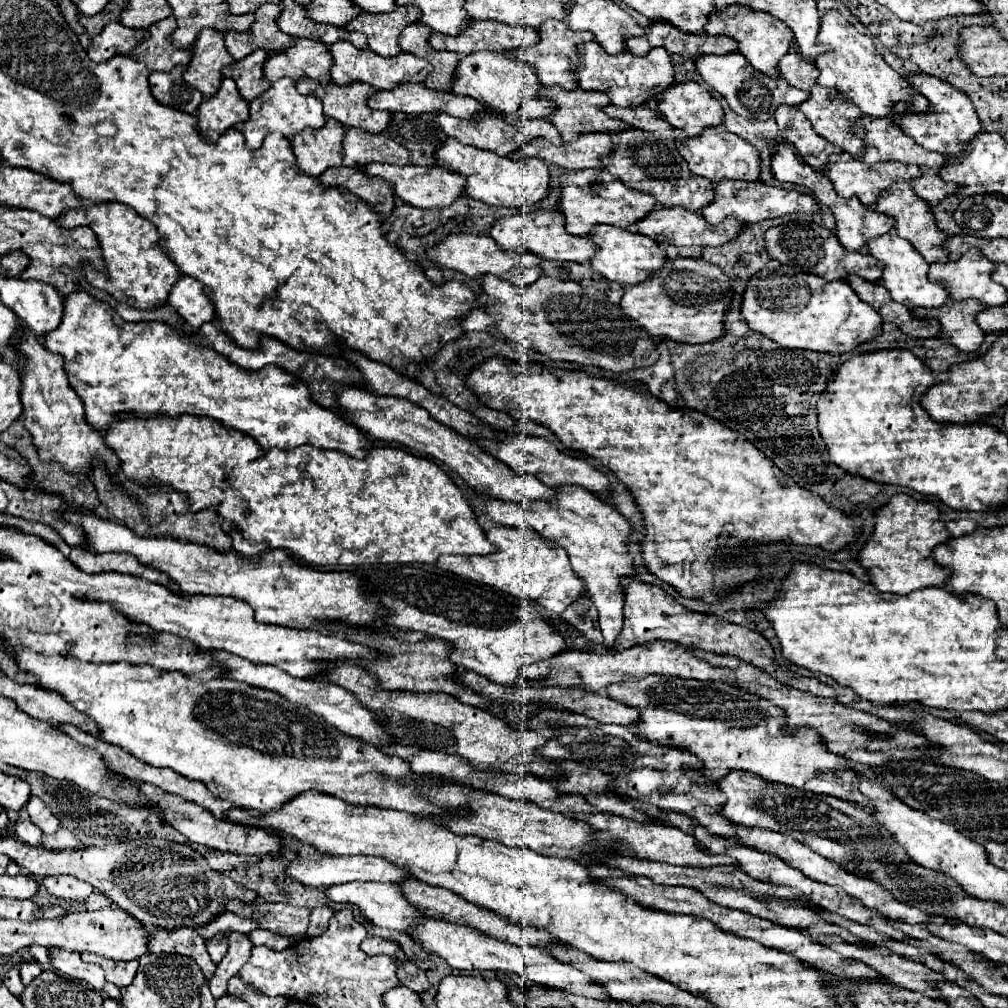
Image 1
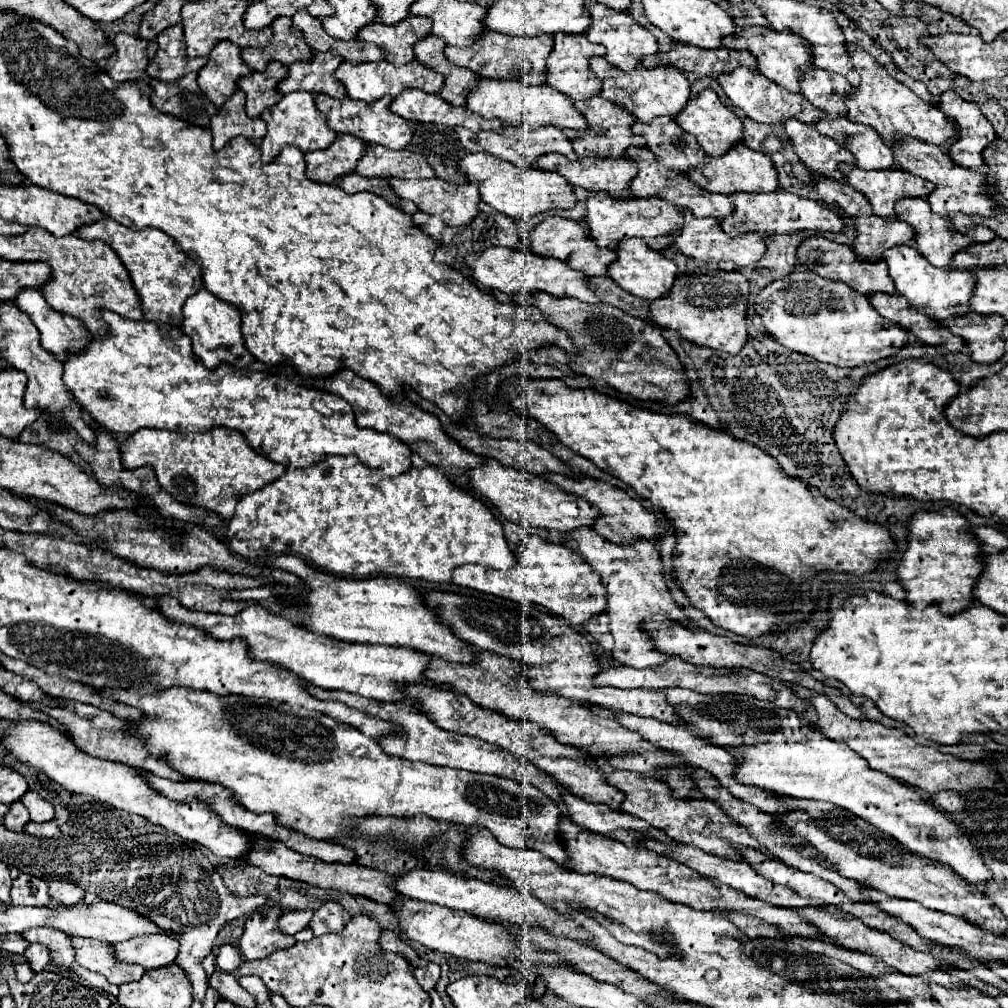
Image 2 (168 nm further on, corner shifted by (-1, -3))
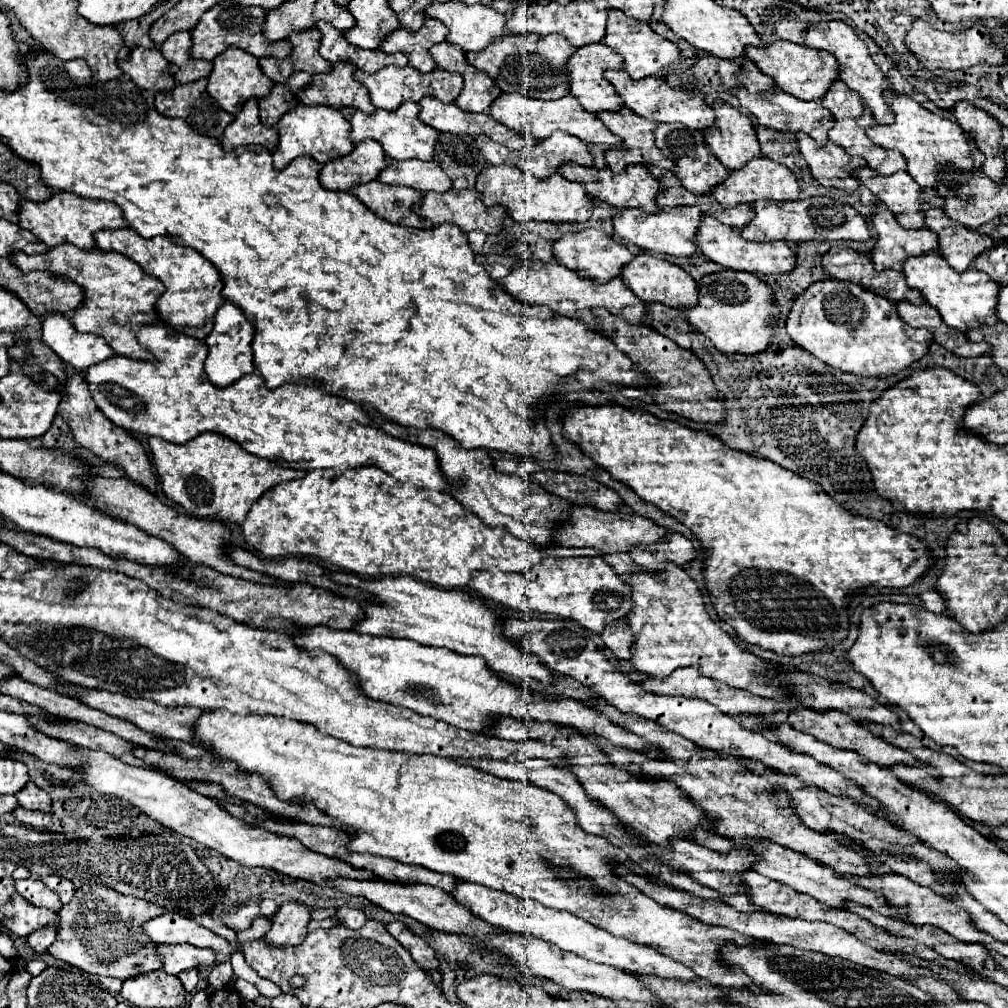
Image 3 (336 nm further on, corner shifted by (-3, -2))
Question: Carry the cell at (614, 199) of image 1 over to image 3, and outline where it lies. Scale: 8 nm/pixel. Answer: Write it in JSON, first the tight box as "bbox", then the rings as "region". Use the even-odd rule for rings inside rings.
{"bbox":[613,207,701,257],"region":[[[671,207],[669,211],[659,209],[659,213],[645,213],[641,209],[623,209],[621,213],[615,209],[613,213],[613,229],[619,239],[625,243],[633,243],[649,253],[665,253],[673,257],[691,257],[695,255],[695,233],[701,223],[699,207]]]}

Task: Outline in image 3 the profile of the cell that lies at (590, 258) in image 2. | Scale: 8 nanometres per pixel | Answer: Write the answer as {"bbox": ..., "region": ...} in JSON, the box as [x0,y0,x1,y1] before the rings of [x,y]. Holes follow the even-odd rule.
{"bbox":[553,227,633,283],"region":[[[593,227],[577,231],[577,233],[567,233],[561,239],[557,239],[553,243],[553,257],[561,265],[565,265],[569,269],[575,269],[579,275],[595,279],[599,283],[605,283],[605,281],[617,277],[621,267],[627,265],[633,259],[631,251],[623,243],[617,243],[613,237],[609,237],[603,231],[593,229]]]}

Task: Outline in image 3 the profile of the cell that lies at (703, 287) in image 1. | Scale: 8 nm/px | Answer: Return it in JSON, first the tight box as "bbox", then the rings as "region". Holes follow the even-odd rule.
{"bbox":[681,269,779,355],"region":[[[729,269],[707,275],[705,285],[699,287],[697,305],[685,307],[681,311],[683,311],[683,315],[687,315],[687,321],[691,321],[691,325],[695,329],[699,329],[719,351],[723,351],[723,353],[743,353],[743,355],[753,355],[753,353],[765,351],[771,345],[771,341],[773,341],[771,323],[773,323],[775,315],[779,313],[779,309],[773,307],[771,289],[767,287],[767,283],[763,279],[759,279],[755,273],[729,271]]]}

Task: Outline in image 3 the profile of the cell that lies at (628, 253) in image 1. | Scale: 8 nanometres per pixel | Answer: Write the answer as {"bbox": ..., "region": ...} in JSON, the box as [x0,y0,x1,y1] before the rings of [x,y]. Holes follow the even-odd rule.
{"bbox":[621,251,697,307],"region":[[[641,251],[621,269],[621,279],[627,287],[645,303],[663,303],[667,307],[691,307],[697,303],[697,283],[691,275],[687,275],[679,265],[669,263],[665,259],[657,259],[651,253]]]}

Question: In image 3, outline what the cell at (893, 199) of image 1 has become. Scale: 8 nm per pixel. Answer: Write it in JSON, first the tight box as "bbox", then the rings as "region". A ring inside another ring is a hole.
{"bbox":[925,209,995,273],"region":[[[943,209],[925,211],[925,227],[939,235],[939,255],[959,273],[969,269],[973,259],[995,245],[989,235],[979,235],[949,219]]]}

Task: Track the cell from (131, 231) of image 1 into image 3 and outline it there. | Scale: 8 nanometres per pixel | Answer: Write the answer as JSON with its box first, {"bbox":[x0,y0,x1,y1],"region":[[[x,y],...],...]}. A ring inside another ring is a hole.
{"bbox":[95,227,225,329],"region":[[[129,227],[101,229],[95,233],[95,243],[103,251],[117,251],[127,255],[129,259],[139,263],[147,275],[153,275],[165,285],[165,291],[157,299],[157,311],[165,325],[191,327],[191,329],[209,327],[213,323],[217,307],[225,303],[225,299],[221,297],[221,287],[223,287],[221,275],[213,267],[213,263],[203,259],[203,255],[199,255],[195,249],[177,245],[165,235],[143,239]]]}

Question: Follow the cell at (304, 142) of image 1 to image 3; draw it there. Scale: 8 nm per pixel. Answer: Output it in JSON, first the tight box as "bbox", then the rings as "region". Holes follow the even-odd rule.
{"bbox":[319,139,389,191],"region":[[[365,139],[355,145],[351,155],[327,161],[321,167],[319,181],[325,189],[349,191],[357,183],[373,181],[387,165],[389,157],[385,157],[383,147],[377,141]]]}

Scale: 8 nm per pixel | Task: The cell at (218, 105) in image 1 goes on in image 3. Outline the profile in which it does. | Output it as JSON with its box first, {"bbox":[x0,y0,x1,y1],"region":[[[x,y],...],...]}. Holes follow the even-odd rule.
{"bbox":[221,99,277,151],"region":[[[249,99],[237,117],[227,125],[221,145],[225,151],[233,151],[237,145],[263,145],[273,151],[277,147],[277,129],[259,123],[257,101]]]}

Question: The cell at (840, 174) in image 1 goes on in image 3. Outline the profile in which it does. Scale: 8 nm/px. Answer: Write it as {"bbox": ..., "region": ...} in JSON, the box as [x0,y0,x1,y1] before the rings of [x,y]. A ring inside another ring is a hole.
{"bbox":[863,171,943,229],"region":[[[897,171],[893,175],[875,173],[873,177],[863,179],[863,185],[885,203],[895,219],[907,229],[923,227],[921,203],[929,203],[931,207],[943,205],[943,197],[933,187],[919,187],[907,171]]]}

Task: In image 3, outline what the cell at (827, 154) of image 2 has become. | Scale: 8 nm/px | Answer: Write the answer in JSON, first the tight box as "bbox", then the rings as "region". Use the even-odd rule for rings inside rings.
{"bbox":[797,135,859,193],"region":[[[797,135],[797,147],[809,165],[811,175],[821,185],[837,187],[847,193],[859,189],[859,181],[851,177],[853,157],[843,147],[833,141],[829,141],[827,147],[819,147],[809,135]]]}

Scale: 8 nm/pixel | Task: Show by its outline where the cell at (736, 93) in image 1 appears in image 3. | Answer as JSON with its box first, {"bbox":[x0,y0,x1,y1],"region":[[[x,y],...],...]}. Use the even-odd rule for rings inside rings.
{"bbox":[735,87,833,145],"region":[[[739,87],[735,89],[735,97],[739,99],[741,107],[747,109],[749,113],[753,113],[753,117],[757,119],[759,125],[771,127],[771,129],[779,129],[779,131],[803,131],[809,137],[813,137],[819,145],[827,143],[827,131],[833,127],[833,115],[829,109],[825,109],[821,105],[821,101],[803,101],[803,99],[795,99],[793,95],[787,95],[783,91],[761,91],[761,93],[749,93],[747,89]]]}

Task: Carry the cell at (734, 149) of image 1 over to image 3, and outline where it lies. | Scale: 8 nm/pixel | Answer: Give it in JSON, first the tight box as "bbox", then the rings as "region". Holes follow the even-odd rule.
{"bbox":[711,157,799,205],"region":[[[753,157],[745,167],[731,171],[727,183],[719,183],[719,187],[711,189],[711,195],[723,205],[737,203],[753,203],[757,199],[775,199],[775,201],[793,201],[799,199],[799,187],[795,175],[781,163],[775,163],[767,157]]]}

